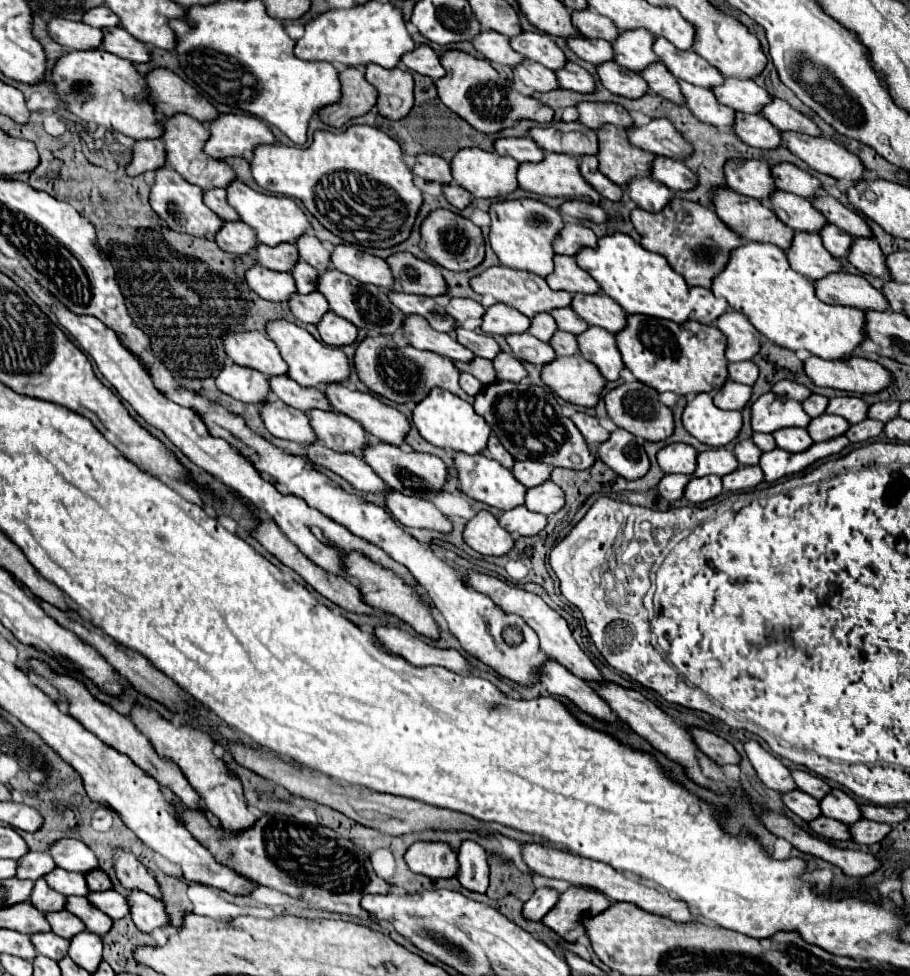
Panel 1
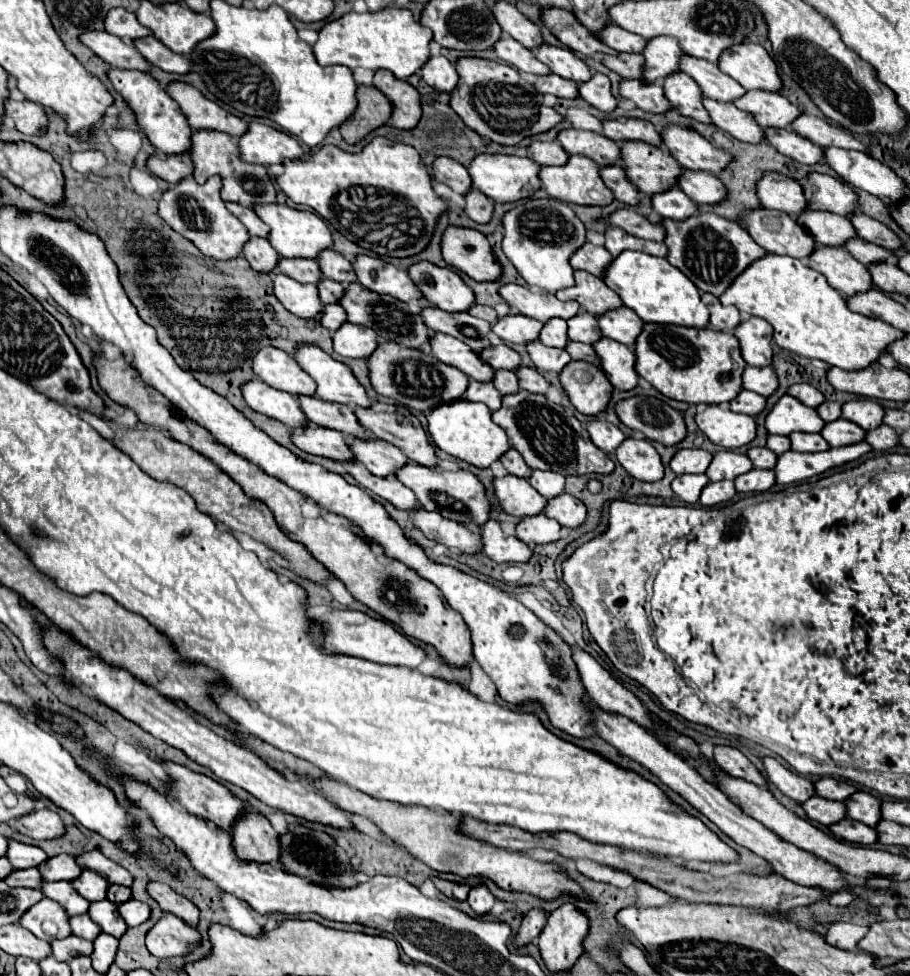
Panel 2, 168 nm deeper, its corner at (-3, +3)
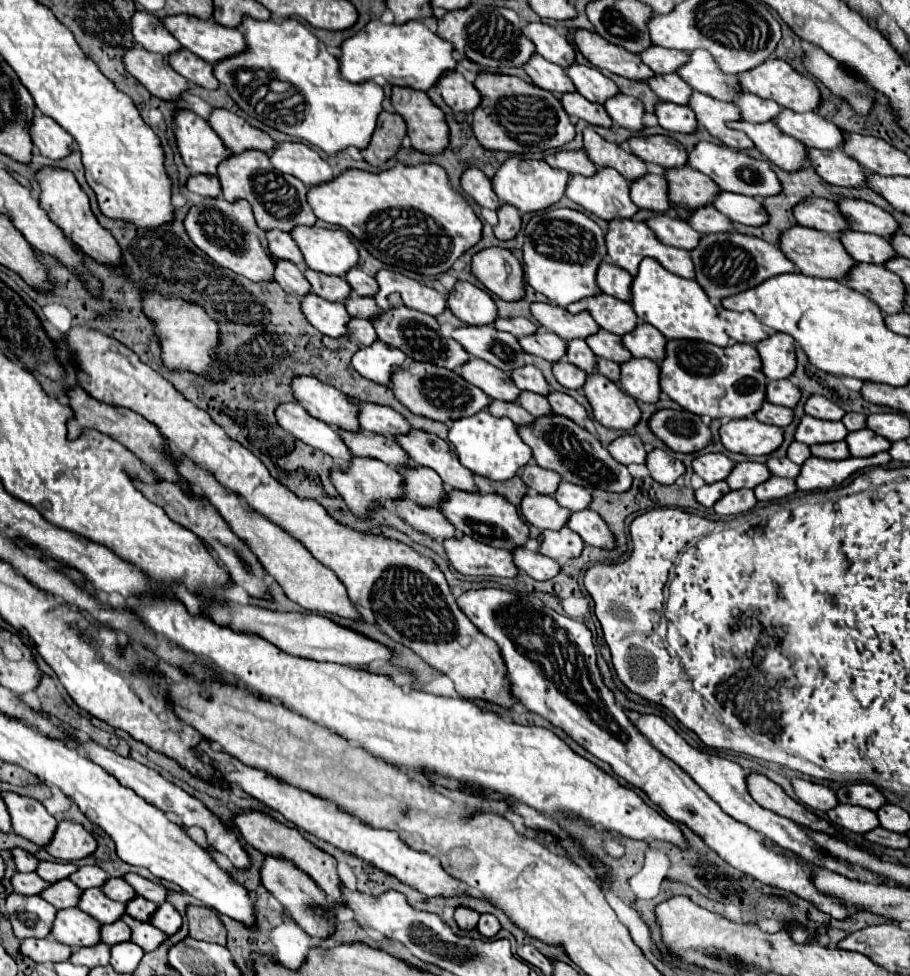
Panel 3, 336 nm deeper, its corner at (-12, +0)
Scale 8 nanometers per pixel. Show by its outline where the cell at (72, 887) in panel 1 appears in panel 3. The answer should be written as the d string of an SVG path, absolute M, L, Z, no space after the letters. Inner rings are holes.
M110 877L100 889L104 891L106 897L110 897L110 899L114 899L114 901L118 901L118 903L126 903L126 901L130 901L132 897L136 897L134 889L132 889L124 879L120 879L120 877L118 877L118 879L116 879L116 877Z

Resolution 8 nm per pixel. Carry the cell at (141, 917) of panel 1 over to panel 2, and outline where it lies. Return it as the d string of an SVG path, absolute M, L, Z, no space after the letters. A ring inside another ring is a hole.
M165 916L147 934L147 950L157 958L177 958L187 956L191 946L201 944L201 934L187 924L181 924L177 916Z

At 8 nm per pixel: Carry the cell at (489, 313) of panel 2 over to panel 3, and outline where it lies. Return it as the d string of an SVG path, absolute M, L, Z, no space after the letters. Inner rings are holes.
M524 317L496 319L496 321L494 321L494 327L496 327L496 329L500 329L500 331L508 331L508 333L512 333L514 337L530 335L530 333L534 333L534 331L538 329L530 319L524 319Z

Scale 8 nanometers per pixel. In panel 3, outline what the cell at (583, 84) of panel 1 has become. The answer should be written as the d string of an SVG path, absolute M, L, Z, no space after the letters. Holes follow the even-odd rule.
M618 93L618 95L614 95L614 99L608 99L604 103L604 107L616 125L626 127L630 131L640 131L644 127L644 123L642 123L644 107L642 107L642 101L638 101L636 97Z

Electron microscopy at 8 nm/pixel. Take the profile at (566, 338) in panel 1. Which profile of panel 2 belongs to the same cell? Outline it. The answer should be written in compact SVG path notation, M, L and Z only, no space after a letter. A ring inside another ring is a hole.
M569 342L569 348L565 348L573 360L587 360L591 364L597 364L599 358L595 354L595 348L593 346L587 346L587 344L573 344Z

